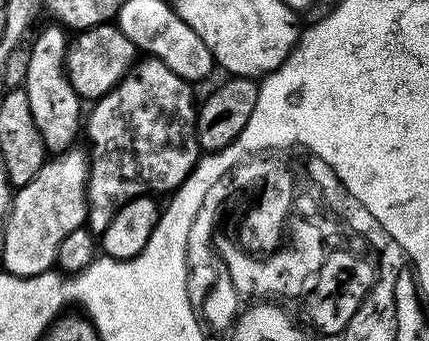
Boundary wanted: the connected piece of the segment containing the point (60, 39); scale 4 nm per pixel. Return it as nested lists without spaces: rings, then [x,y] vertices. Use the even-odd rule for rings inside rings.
[[[60,25],[48,27],[33,43],[30,43],[30,69],[26,69],[26,81],[23,88],[34,117],[34,125],[42,137],[45,148],[52,153],[63,153],[73,146],[76,134],[82,131],[82,100],[70,85],[64,74],[64,55],[70,42],[65,28]]]

